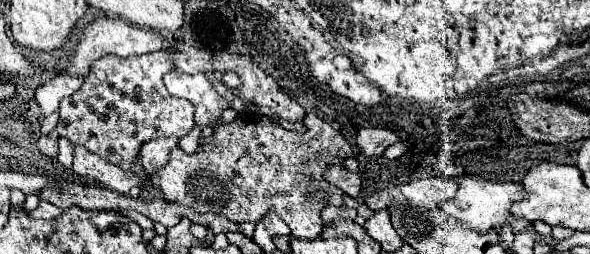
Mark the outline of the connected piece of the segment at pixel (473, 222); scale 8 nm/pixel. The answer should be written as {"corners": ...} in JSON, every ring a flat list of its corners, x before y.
{"corners":[[454,177,454,181,458,183,458,191,454,195,454,199,440,203,440,209,444,213,448,213,450,217,456,217,464,223,468,223,472,229,484,233,492,227,500,227,504,221,512,223,514,233,524,231,526,227,530,227,530,223,526,219,514,219,510,215,510,205,524,197,526,193,522,191,520,183,510,183,510,181,482,181,482,179,472,179,472,177]]}

